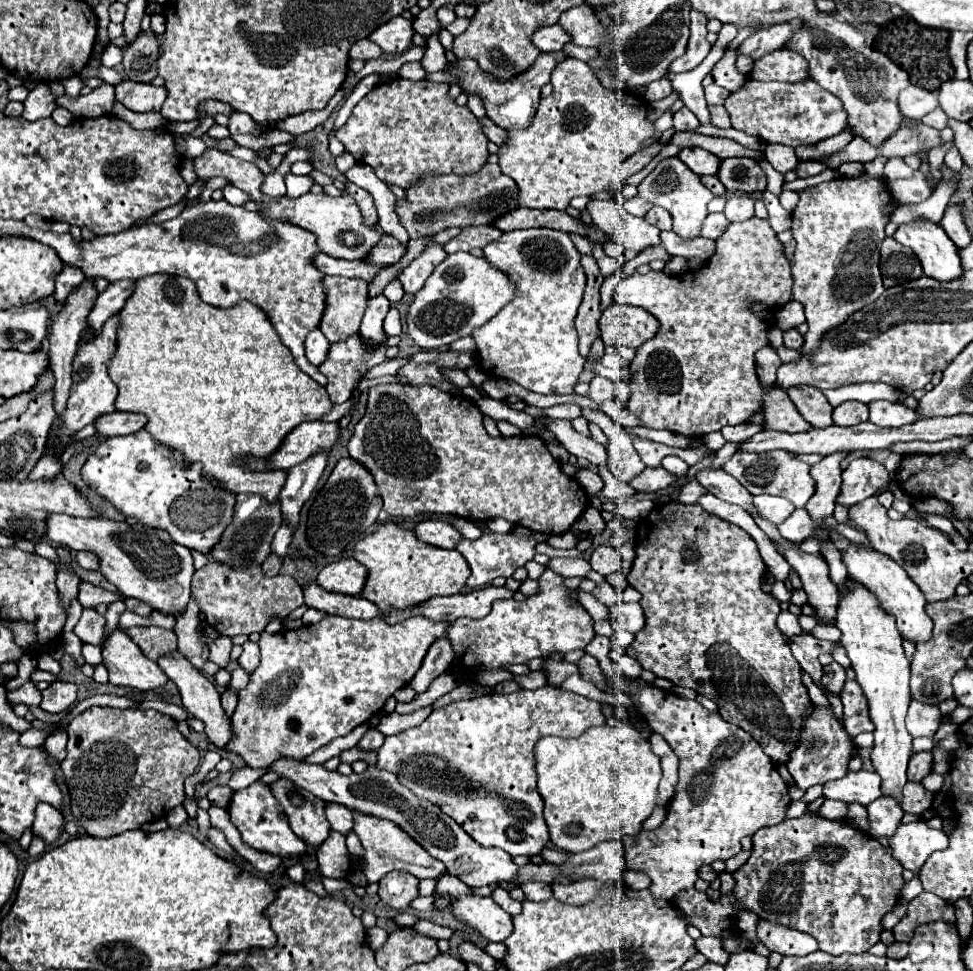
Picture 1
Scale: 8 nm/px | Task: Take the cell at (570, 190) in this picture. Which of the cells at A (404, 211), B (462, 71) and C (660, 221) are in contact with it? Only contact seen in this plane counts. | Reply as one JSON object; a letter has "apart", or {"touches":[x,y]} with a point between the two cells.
{"A":{"touches":[514,182]},"B":{"touches":[531,120]},"C":"apart"}

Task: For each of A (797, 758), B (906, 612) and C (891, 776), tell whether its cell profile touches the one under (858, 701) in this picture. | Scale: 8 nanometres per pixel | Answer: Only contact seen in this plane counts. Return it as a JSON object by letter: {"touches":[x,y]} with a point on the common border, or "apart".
{"A":{"touches":[846,730]},"B":"apart","C":{"touches":[866,704]}}

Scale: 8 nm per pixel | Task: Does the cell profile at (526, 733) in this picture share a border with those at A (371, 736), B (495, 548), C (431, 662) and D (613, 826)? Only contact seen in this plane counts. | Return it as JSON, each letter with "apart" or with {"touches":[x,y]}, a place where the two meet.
{"A":{"touches":[382,743]},"B":"apart","C":"apart","D":{"touches":[537,776]}}

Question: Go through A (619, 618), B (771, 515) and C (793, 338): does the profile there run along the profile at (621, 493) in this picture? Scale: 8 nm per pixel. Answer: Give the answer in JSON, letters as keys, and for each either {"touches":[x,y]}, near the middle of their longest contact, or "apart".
{"A":"apart","B":"apart","C":"apart"}

